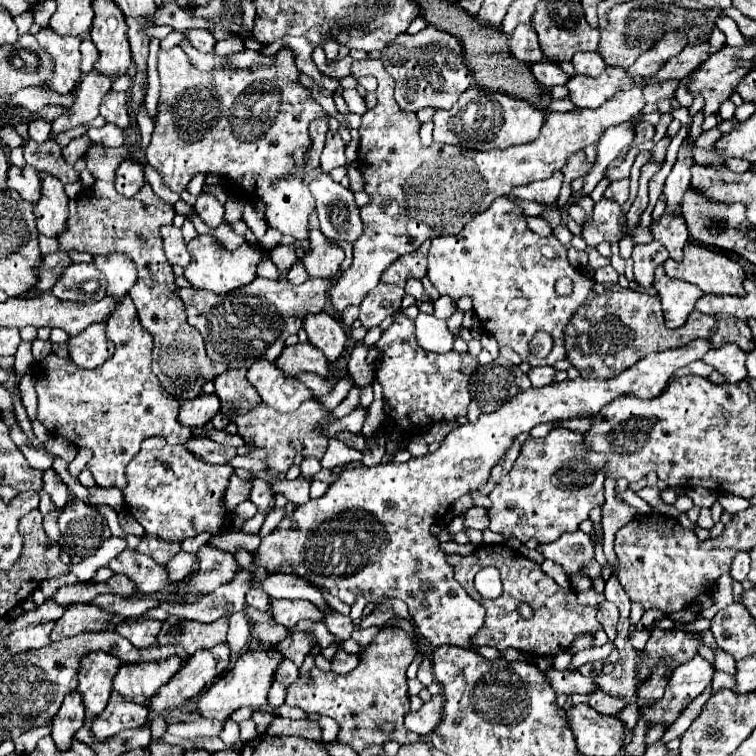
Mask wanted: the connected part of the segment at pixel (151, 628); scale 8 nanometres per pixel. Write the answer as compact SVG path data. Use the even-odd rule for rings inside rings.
M138 618L130 622L120 622L116 625L115 631L140 649L152 646L156 641L156 634L160 632L162 622L158 620L148 620L148 618Z

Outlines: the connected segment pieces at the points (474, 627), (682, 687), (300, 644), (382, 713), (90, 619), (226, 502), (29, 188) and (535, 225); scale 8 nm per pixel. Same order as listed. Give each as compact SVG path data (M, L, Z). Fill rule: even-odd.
M692 340L688 346L648 354L646 358L642 358L642 362L636 362L634 366L630 366L614 378L586 380L578 376L574 380L554 382L542 388L528 388L516 394L510 402L504 402L500 410L492 414L480 414L476 422L460 424L454 430L450 430L450 434L442 440L442 446L432 454L428 452L426 456L410 458L402 464L386 462L372 468L344 470L342 476L328 488L324 496L308 500L294 512L286 514L282 522L268 536L262 538L258 550L252 554L254 564L264 568L268 574L274 574L282 566L290 566L296 570L296 574L300 574L308 582L320 586L322 590L330 592L346 604L354 604L358 594L368 596L370 602L382 602L386 596L400 598L408 604L412 622L416 624L418 632L430 644L454 644L476 652L478 646L472 640L484 626L486 610L478 600L470 598L466 590L454 580L454 568L446 560L448 554L440 548L438 538L430 534L430 526L440 516L444 516L460 496L468 494L470 490L478 488L488 480L490 470L504 458L518 434L530 432L540 422L594 416L606 402L628 392L634 392L638 398L654 398L666 388L666 384L678 368L688 366L694 360L700 360L708 350L710 344L706 340Z
M696 654L690 662L684 662L672 670L664 696L652 704L642 706L642 718L650 726L670 726L682 714L682 710L712 682L712 674L714 666Z
M292 632L278 644L278 650L300 666L302 660L314 650L314 644L312 644L308 632Z
M384 626L374 638L374 642L360 652L360 662L352 672L334 674L312 668L310 670L312 684L306 684L300 678L294 684L290 684L287 689L286 704L300 708L306 713L322 714L336 720L340 726L336 742L354 748L358 754L364 748L374 746L376 742L380 746L386 744L388 740L396 740L400 746L422 742L422 736L406 730L402 724L404 716L410 712L406 670L418 652L420 650L416 640L408 636L402 628ZM384 722L394 722L396 730L384 732L380 728Z
M70 604L66 608L64 616L54 622L54 630L50 634L50 642L58 642L64 636L76 636L80 632L98 632L98 630L106 630L106 628L114 630L114 626L106 626L106 618L110 618L110 614L106 614L104 610L98 610L92 604Z
M232 474L232 476L230 476L230 482L228 482L228 488L224 490L224 496L222 496L222 506L226 508L226 512L232 514L234 508L236 508L240 502L248 500L250 490L252 490L252 482L242 480L242 478L238 478L236 474Z
M10 166L8 170L8 188L16 190L26 202L36 204L40 198L40 178L32 166Z
M526 215L526 222L528 227L539 236L546 237L552 234L553 230L550 224L540 217L532 217Z

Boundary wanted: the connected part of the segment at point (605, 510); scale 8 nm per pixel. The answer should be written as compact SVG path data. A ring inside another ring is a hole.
M616 480L604 481L605 502L602 506L602 530L604 530L604 554L606 554L608 564L612 564L612 560L616 560L616 554L614 554L616 530L626 526L638 514L636 508L628 506L616 498L615 489Z

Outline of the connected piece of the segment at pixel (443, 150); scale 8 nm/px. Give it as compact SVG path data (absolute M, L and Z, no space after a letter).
M356 60L352 64L352 76L376 76L378 104L362 116L360 126L358 166L366 180L366 192L372 194L372 202L360 208L364 236L354 242L352 266L330 288L330 302L338 312L350 304L360 304L396 258L414 252L424 240L438 234L458 234L472 216L488 210L496 198L510 194L514 186L550 178L552 172L566 166L572 154L598 142L606 128L630 120L644 108L642 88L634 86L634 90L618 94L618 98L610 98L610 102L594 110L576 108L570 112L550 112L534 142L488 152L440 142L432 142L432 146L426 148L420 142L416 114L396 104L394 78L380 60Z

